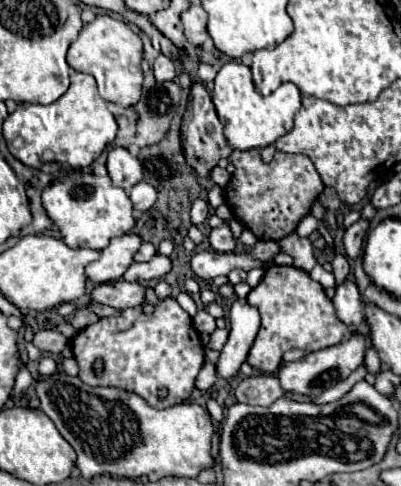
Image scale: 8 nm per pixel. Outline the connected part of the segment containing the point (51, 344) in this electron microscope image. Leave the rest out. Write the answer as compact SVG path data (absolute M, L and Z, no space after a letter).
M43 329L43 331L37 331L33 337L33 345L39 351L47 351L53 355L59 355L61 345L65 345L65 343L67 343L67 337L61 335L57 329Z

